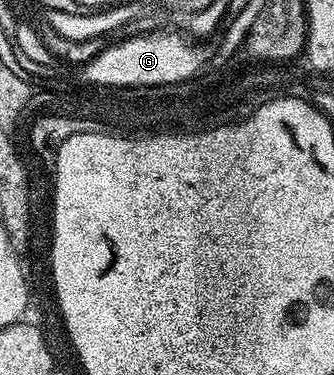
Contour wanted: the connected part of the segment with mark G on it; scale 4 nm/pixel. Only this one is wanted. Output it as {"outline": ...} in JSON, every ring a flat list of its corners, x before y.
{"outline":[[177,32,138,39,122,48,108,44,96,57,85,63,85,78,91,85,128,88,135,86,167,86,194,76,202,62,201,45,190,44]]}

